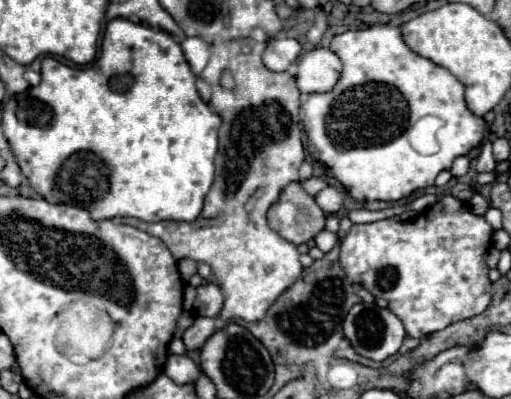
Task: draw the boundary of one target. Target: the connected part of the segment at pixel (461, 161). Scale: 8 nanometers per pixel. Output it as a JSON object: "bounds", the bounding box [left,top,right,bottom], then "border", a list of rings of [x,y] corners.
{"bounds":[450,156,470,177],"border":[[[460,156],[454,160],[450,172],[453,177],[460,177],[465,175],[469,171],[469,168],[470,159],[468,156]]]}

